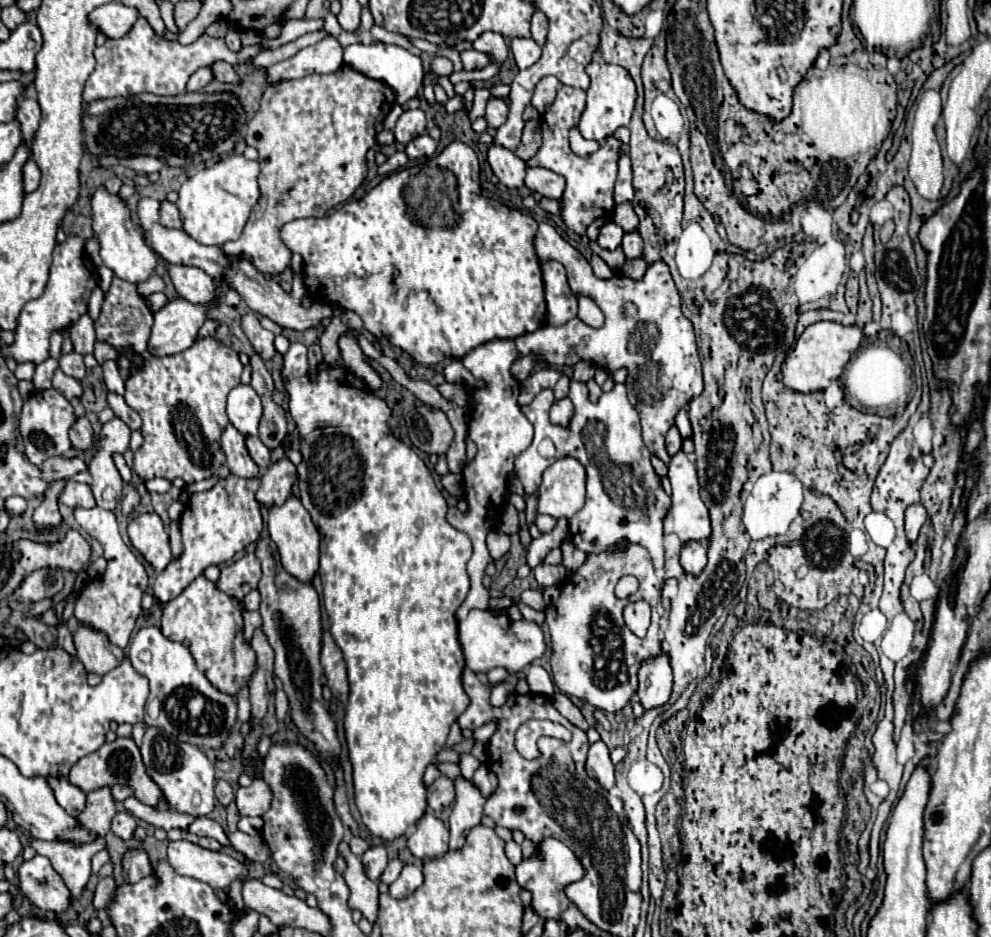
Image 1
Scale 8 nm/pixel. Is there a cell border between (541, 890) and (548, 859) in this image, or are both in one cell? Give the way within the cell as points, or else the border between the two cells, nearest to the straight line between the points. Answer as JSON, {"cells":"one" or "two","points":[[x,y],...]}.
{"cells":"one","points":[[543,875]]}

